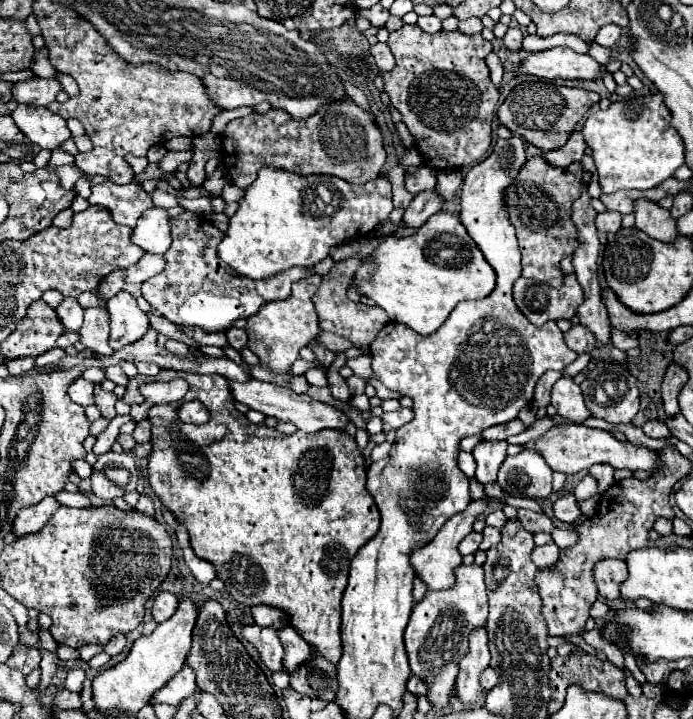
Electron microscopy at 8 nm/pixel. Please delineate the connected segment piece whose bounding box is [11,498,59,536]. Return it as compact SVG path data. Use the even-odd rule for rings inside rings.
M43 498L43 502L35 504L35 506L27 506L25 510L21 510L13 522L13 534L19 536L27 536L27 534L35 534L39 532L47 520L51 518L51 514L59 508L59 504L55 502L55 498Z

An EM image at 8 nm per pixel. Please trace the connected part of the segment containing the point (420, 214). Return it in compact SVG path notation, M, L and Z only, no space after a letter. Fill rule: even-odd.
M437 188L425 190L425 192L413 196L411 204L407 206L407 210L403 214L403 220L407 226L419 228L421 222L427 222L427 218L437 214L441 210L441 206L443 206L443 198L437 194Z

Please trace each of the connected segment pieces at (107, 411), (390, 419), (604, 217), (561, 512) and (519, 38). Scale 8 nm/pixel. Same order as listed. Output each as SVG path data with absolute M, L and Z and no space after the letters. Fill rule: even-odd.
M99 384L95 386L95 406L101 410L101 416L103 416L103 418L113 420L113 418L117 416L117 412L115 412L115 402L117 402L117 396L115 396L113 392L101 390Z
M399 408L395 412L383 412L381 414L381 420L383 420L383 430L389 432L389 430L397 430L401 428L403 424L411 422L413 418L413 410L411 408Z
M603 212L603 214L597 214L595 218L595 226L599 232L615 232L621 228L621 214L619 212Z
M565 494L565 496L557 498L553 504L553 514L561 522L567 522L567 524L575 522L581 516L581 512L577 508L577 500L573 498L573 494Z
M509 28L507 34L503 36L503 44L509 50L521 50L521 42L523 42L523 32L519 28Z

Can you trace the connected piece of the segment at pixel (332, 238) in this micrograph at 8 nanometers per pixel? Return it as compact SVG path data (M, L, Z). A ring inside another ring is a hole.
M263 166L257 174L257 180L245 188L237 212L229 218L229 228L225 230L225 238L217 246L217 254L241 276L253 280L269 278L293 266L313 266L325 260L333 246L369 234L375 226L389 218L391 210L391 184L383 176L355 186L335 176L301 176L283 168Z

